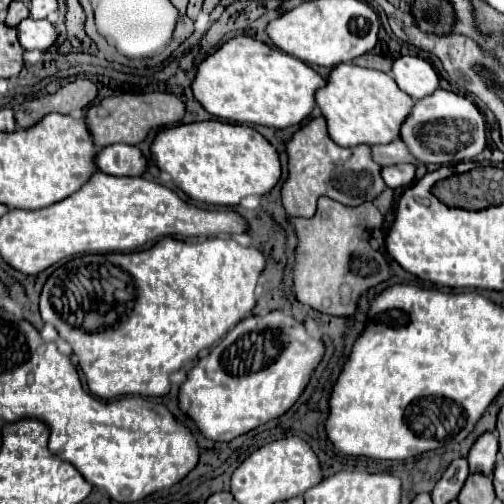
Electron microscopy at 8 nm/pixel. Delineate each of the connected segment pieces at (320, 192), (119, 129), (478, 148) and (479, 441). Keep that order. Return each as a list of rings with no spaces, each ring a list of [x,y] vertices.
[[[322,116],[308,120],[294,132],[294,136],[286,142],[286,154],[288,178],[280,190],[280,198],[288,216],[312,218],[316,212],[316,200],[320,196],[328,196],[346,206],[358,206],[362,202],[372,200],[386,188],[380,178],[380,166],[370,158],[370,148],[342,148],[334,144],[326,132],[326,120]]]
[[[146,92],[146,94],[120,94],[108,96],[100,104],[92,104],[86,110],[86,126],[92,134],[94,146],[110,146],[110,144],[138,144],[142,142],[150,130],[168,128],[182,120],[184,116],[184,102],[166,92]]]
[[[438,88],[434,94],[414,102],[414,110],[400,126],[400,140],[408,146],[412,158],[422,164],[458,164],[476,158],[486,148],[486,122],[476,104],[470,102],[466,96]]]
[[[484,432],[476,438],[476,442],[468,450],[468,466],[470,472],[482,472],[488,470],[488,476],[492,476],[492,468],[498,454],[498,436],[494,432]]]

